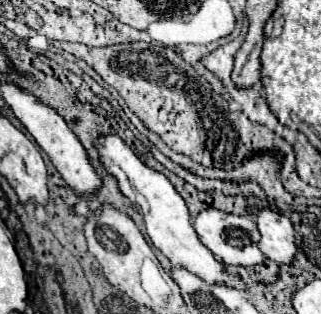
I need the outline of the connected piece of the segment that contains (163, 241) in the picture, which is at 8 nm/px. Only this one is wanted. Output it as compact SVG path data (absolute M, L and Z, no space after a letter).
M115 134L101 136L97 140L97 148L99 148L103 166L117 178L121 192L133 202L133 206L143 216L151 242L171 260L171 264L193 272L207 284L223 284L223 286L231 286L243 292L247 290L247 284L239 276L227 272L225 264L219 258L215 258L215 254L207 246L203 246L195 228L191 226L191 216L189 216L185 200L179 196L179 192L173 188L173 184L163 174L147 168L133 154L133 150Z

